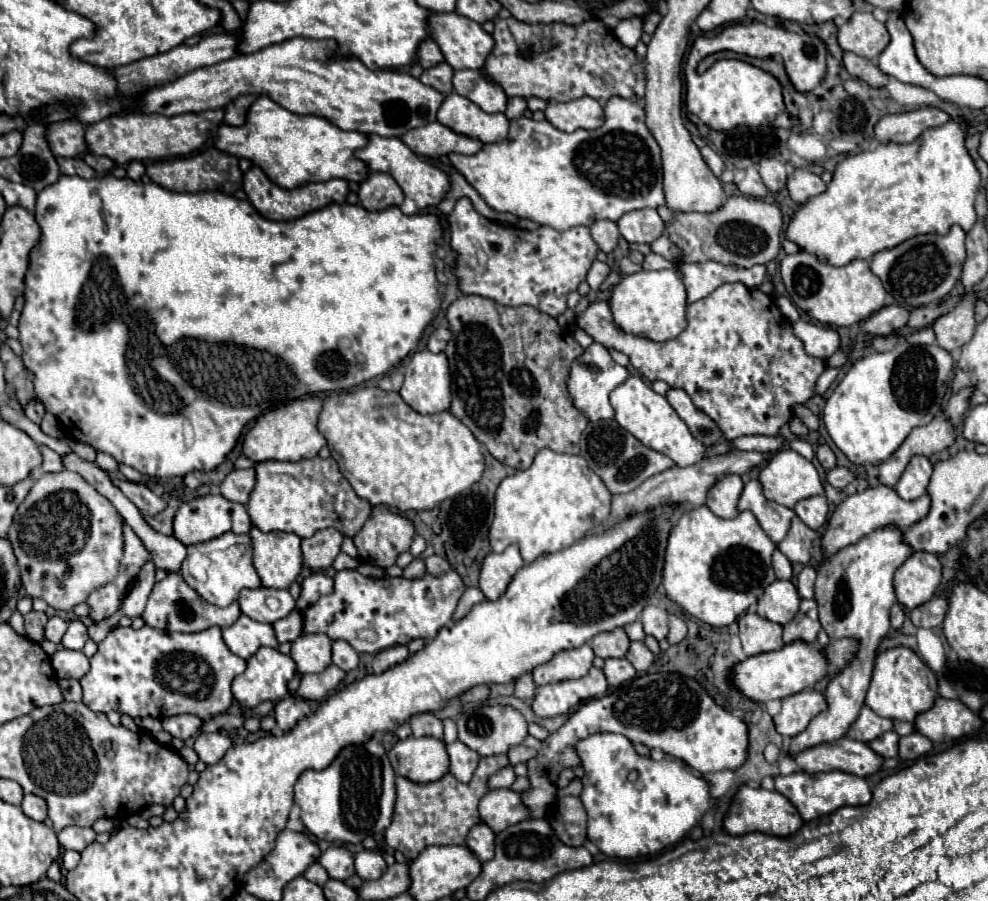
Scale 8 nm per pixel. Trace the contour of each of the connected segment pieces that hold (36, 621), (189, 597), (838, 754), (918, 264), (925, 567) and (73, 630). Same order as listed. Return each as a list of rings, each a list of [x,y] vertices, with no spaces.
[[[36,610],[28,612],[24,616],[24,628],[26,628],[28,638],[34,640],[34,642],[42,642],[44,640],[44,626],[46,626],[46,622],[48,622],[48,618],[46,618],[44,612],[36,612]]]
[[[168,574],[164,580],[156,582],[152,592],[150,592],[150,598],[148,598],[148,604],[142,612],[142,620],[146,626],[152,626],[152,628],[158,628],[158,630],[166,630],[166,632],[202,632],[210,626],[220,626],[220,628],[226,628],[226,626],[232,626],[240,616],[240,606],[238,602],[232,602],[230,606],[226,608],[220,608],[220,606],[214,606],[214,604],[208,604],[206,600],[202,600],[198,596],[196,590],[192,590],[180,574]]]
[[[844,736],[836,742],[826,742],[796,754],[794,762],[812,774],[842,770],[864,778],[876,774],[882,768],[884,758],[878,758],[878,754],[874,754],[866,742]]]
[[[954,226],[946,236],[940,234],[914,236],[896,248],[878,252],[872,258],[870,268],[882,280],[886,292],[902,306],[916,308],[940,302],[952,290],[952,286],[958,282],[962,274],[962,264],[966,260],[964,240],[966,234],[960,226]]]
[[[912,552],[894,574],[896,598],[906,608],[928,602],[942,582],[942,564],[936,554]]]
[[[72,620],[62,638],[62,646],[68,650],[82,650],[88,642],[88,628],[80,620]]]

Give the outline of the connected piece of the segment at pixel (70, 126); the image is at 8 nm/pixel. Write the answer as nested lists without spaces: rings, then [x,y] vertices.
[[[62,120],[50,124],[46,138],[54,156],[74,158],[78,154],[82,156],[88,152],[84,140],[84,124],[80,124],[78,120]]]

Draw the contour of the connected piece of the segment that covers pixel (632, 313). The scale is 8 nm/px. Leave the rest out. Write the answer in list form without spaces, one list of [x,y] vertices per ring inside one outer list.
[[[678,268],[648,272],[640,270],[632,276],[624,276],[620,284],[612,288],[610,298],[614,322],[630,334],[648,336],[654,342],[676,338],[686,328],[686,288]]]

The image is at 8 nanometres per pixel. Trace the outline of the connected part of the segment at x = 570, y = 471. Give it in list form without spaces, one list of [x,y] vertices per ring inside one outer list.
[[[544,448],[536,454],[532,466],[516,472],[500,482],[496,490],[496,516],[490,526],[490,544],[494,552],[502,552],[510,544],[518,544],[526,564],[542,554],[558,552],[572,546],[588,532],[596,530],[610,514],[612,494],[606,490],[582,456],[558,454]]]

